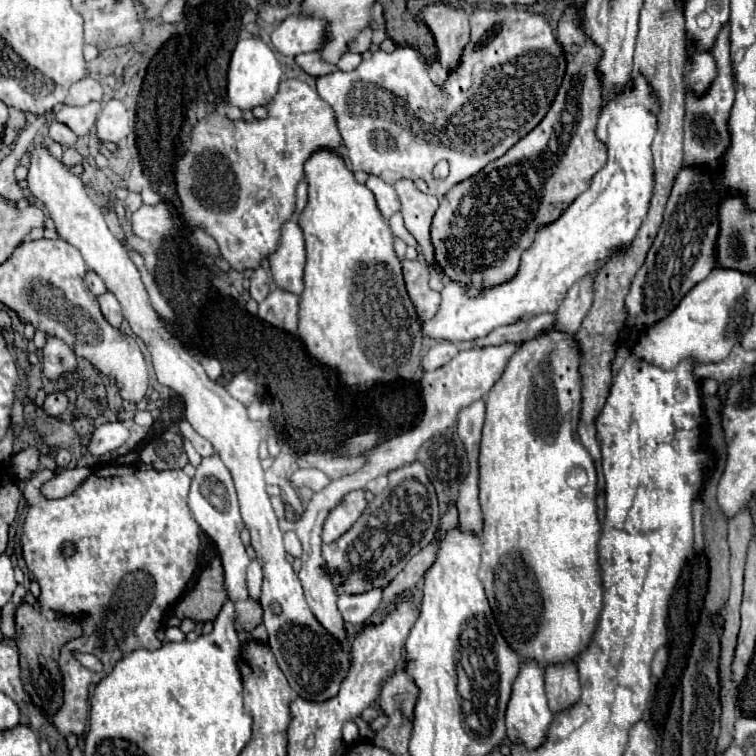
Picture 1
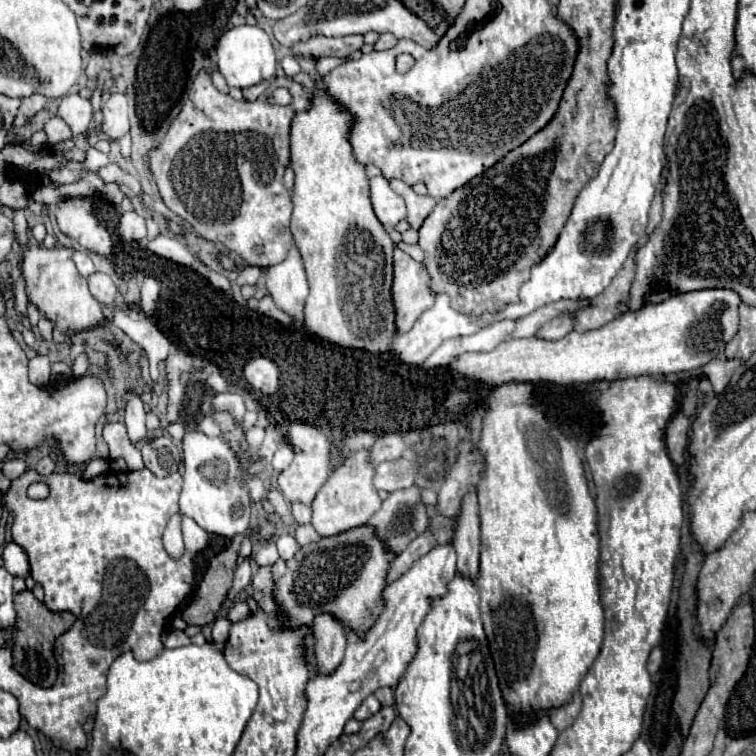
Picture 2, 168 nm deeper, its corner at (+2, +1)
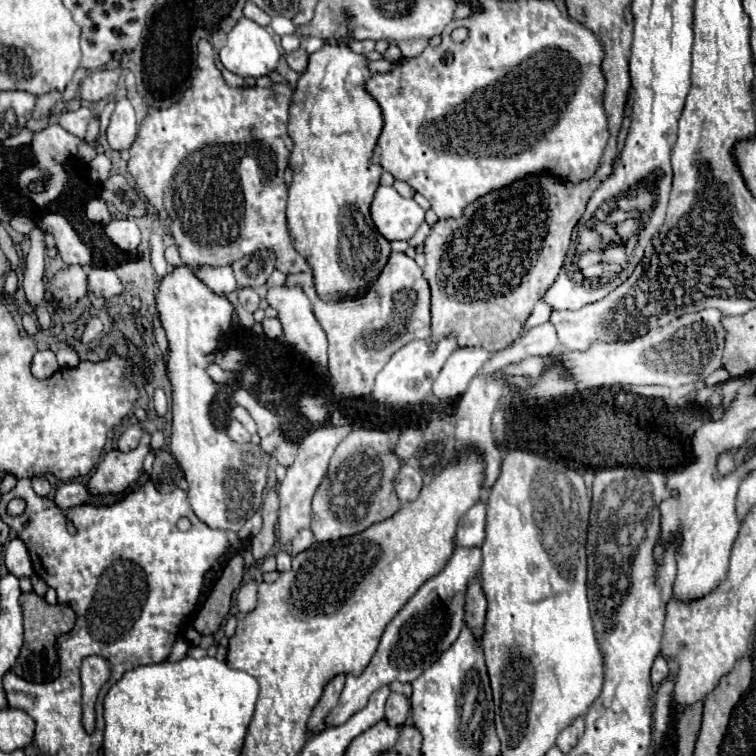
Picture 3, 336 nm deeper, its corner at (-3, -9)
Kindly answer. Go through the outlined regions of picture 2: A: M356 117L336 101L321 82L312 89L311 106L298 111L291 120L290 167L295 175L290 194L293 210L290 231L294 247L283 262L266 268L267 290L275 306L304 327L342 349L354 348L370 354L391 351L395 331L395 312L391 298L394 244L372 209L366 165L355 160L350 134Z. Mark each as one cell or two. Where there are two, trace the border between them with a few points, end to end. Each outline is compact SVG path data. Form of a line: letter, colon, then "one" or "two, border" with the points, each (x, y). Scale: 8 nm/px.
A: two, border (294, 247), (298, 250), (302, 260), (309, 289), (303, 304), (303, 322)

